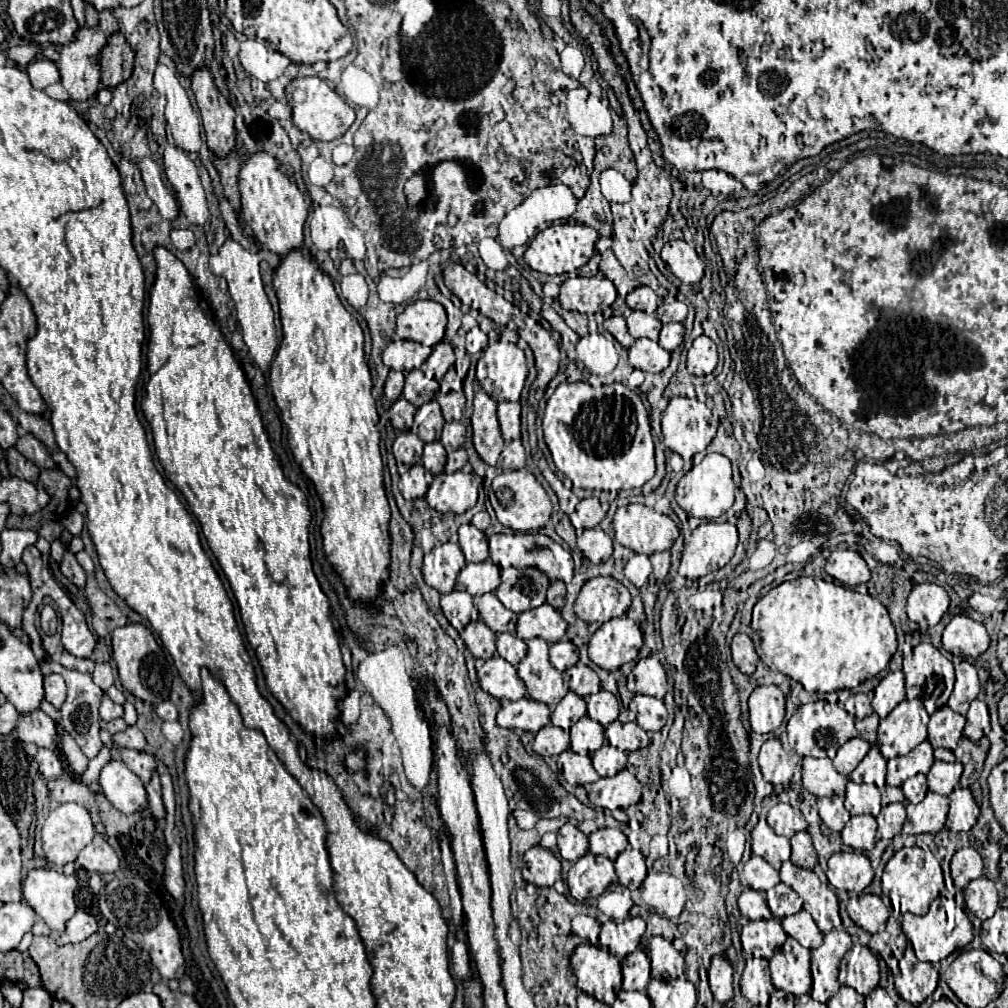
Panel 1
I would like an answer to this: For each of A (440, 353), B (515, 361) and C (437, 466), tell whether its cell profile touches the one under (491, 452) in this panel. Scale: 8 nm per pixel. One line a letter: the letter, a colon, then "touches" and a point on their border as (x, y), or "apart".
A: apart
B: touches (493, 398)
C: apart

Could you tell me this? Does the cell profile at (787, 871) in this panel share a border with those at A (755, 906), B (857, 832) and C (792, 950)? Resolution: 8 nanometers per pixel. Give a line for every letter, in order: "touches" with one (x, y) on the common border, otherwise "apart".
A: apart
B: apart
C: apart

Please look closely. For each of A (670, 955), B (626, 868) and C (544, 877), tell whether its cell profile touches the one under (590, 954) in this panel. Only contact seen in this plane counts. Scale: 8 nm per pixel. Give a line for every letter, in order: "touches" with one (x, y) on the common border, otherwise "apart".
A: apart
B: apart
C: apart

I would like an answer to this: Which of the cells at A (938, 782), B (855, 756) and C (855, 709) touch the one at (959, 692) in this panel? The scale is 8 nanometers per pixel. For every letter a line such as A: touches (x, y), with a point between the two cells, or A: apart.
A: apart
B: apart
C: apart

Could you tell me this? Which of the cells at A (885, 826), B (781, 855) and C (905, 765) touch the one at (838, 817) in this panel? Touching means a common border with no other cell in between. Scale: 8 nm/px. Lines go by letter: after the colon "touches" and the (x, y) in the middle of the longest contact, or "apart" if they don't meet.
A: apart
B: apart
C: apart

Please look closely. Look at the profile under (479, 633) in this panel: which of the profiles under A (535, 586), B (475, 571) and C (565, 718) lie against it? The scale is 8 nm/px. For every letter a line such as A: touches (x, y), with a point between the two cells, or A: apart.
A: apart
B: apart
C: apart

